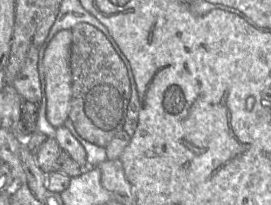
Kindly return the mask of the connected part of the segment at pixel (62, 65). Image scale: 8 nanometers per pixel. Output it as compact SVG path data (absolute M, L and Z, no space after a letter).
M61 30L52 38L44 54L46 117L55 128L64 125L70 111L72 97L71 43L71 30Z

